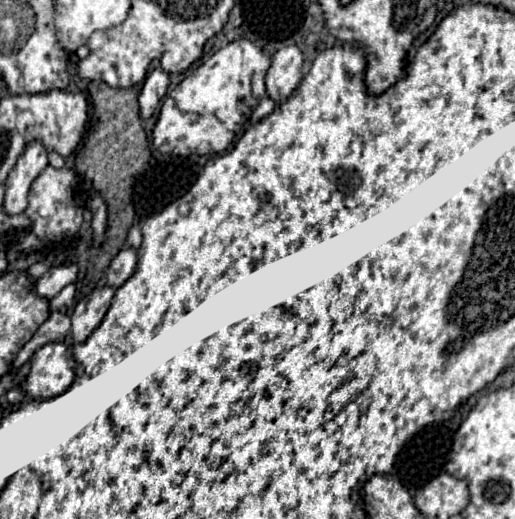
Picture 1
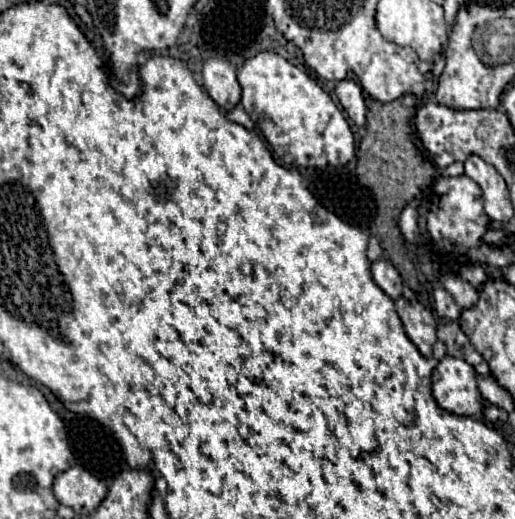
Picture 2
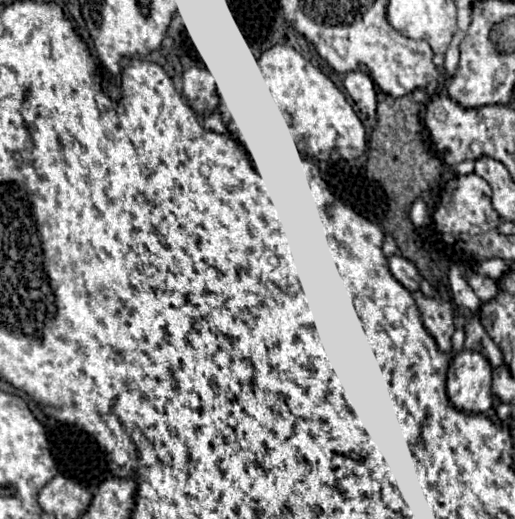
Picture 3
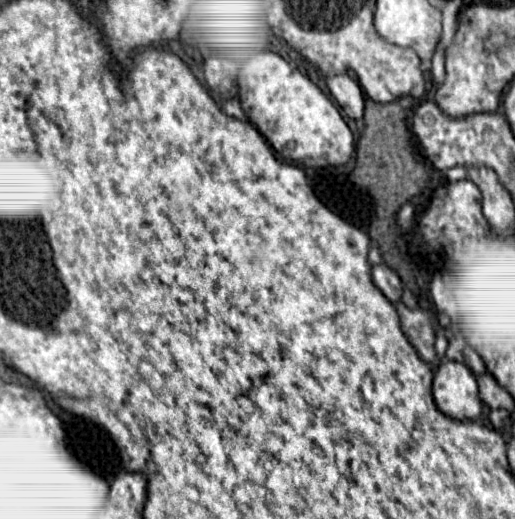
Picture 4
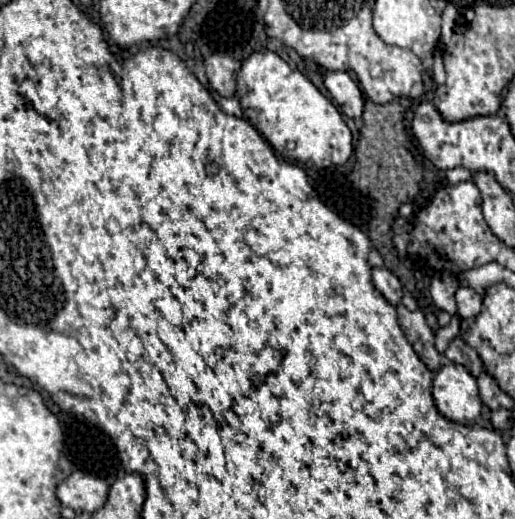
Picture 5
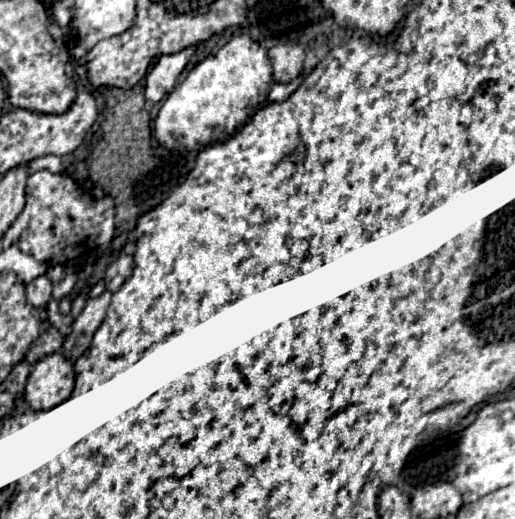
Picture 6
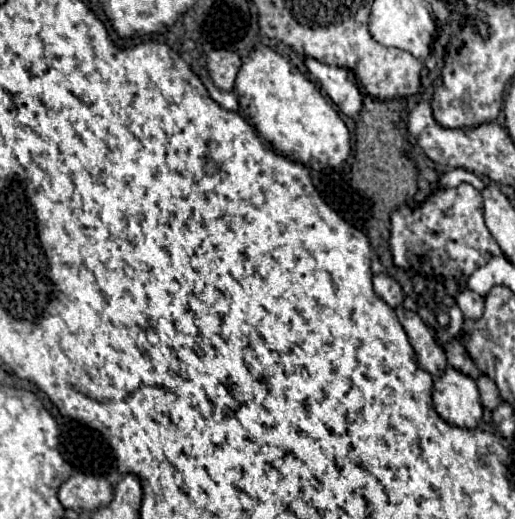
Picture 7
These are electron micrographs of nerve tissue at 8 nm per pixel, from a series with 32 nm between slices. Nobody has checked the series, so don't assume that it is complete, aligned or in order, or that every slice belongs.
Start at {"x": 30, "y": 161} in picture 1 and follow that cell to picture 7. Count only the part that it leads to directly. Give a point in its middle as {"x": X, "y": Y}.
{"x": 503, "y": 221}

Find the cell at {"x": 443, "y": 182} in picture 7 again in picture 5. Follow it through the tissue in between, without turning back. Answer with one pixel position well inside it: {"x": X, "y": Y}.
{"x": 457, "y": 175}

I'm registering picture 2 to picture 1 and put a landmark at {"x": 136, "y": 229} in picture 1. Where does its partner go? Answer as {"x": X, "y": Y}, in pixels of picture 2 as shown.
{"x": 372, "y": 239}

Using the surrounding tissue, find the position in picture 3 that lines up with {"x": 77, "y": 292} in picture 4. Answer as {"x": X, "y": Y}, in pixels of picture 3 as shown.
{"x": 65, "y": 298}

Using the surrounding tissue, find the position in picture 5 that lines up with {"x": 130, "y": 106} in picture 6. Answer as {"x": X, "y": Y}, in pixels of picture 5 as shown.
{"x": 376, "y": 120}

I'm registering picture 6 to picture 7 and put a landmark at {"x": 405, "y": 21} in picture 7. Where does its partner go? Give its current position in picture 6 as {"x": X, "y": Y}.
{"x": 103, "y": 10}

